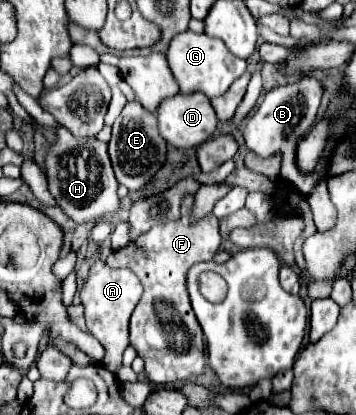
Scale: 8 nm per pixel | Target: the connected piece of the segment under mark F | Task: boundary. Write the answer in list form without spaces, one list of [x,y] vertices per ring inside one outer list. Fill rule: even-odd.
[[[187,194],[181,202],[181,218],[177,222],[153,226],[149,232],[129,242],[125,248],[113,250],[105,260],[111,268],[133,270],[145,288],[137,308],[131,314],[129,342],[143,358],[147,378],[157,386],[177,384],[185,378],[197,378],[197,374],[203,374],[205,370],[203,330],[193,314],[185,280],[187,270],[193,264],[213,260],[221,244],[221,234],[213,214],[191,222],[193,202],[195,196]]]

